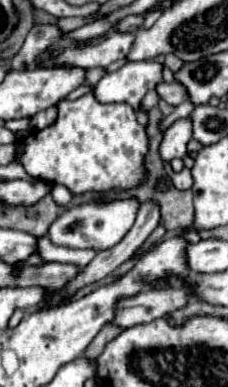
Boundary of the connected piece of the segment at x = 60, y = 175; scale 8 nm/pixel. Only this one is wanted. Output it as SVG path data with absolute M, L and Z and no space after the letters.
M90 91L74 101L58 101L58 119L44 129L30 131L24 139L18 141L18 147L22 147L22 151L18 151L18 163L30 177L64 185L72 195L82 195L88 191L128 191L142 187L148 181L148 171L144 167L148 145L150 141L146 135L146 127L138 123L134 107L130 107L128 103L98 103L98 99L94 99L94 93Z

